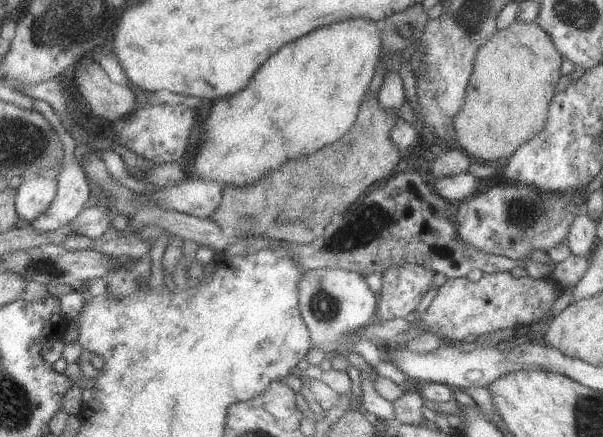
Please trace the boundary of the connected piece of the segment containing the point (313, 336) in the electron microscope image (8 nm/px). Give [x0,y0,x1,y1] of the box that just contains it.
[297,266,376,350]

